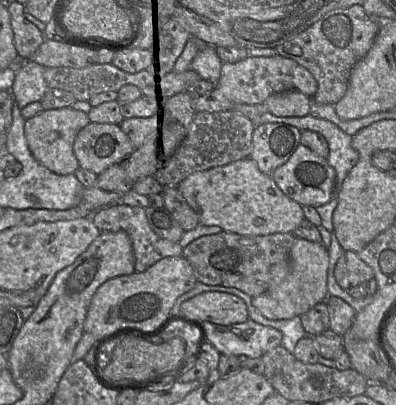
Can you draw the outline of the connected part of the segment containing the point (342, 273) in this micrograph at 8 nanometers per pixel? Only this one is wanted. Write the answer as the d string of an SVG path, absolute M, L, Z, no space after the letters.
M344 251L334 269L337 284L347 291L374 278L374 272L352 251Z

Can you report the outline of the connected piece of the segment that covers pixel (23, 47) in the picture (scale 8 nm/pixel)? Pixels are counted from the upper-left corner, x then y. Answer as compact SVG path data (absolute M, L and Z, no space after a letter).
M10 2L7 5L11 27L14 35L14 45L22 60L29 60L45 40L45 36L37 26L24 17L24 4Z

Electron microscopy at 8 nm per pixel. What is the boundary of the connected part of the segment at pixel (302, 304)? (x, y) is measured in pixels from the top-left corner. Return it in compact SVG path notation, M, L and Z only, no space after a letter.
M297 238L290 250L289 259L271 268L270 280L266 291L257 297L251 297L252 306L269 320L286 320L301 316L316 304L325 302L329 296L327 290L328 262L329 254L323 244Z

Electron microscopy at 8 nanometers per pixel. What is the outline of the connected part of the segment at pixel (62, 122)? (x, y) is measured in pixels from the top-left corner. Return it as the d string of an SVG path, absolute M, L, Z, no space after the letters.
M70 107L43 110L25 120L25 136L29 149L35 159L58 175L74 174L79 163L73 152L73 143L77 133L90 123L88 115Z

